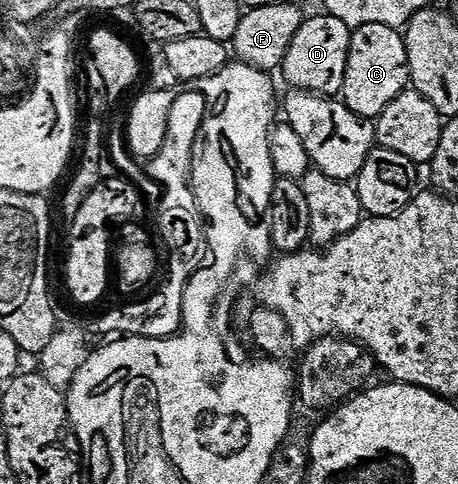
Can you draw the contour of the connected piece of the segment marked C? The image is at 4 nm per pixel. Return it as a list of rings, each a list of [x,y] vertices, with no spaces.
[[[368,23],[367,26],[352,30],[345,82],[340,96],[356,117],[375,119],[400,93],[405,92],[409,84],[405,38],[398,30],[380,23]]]

